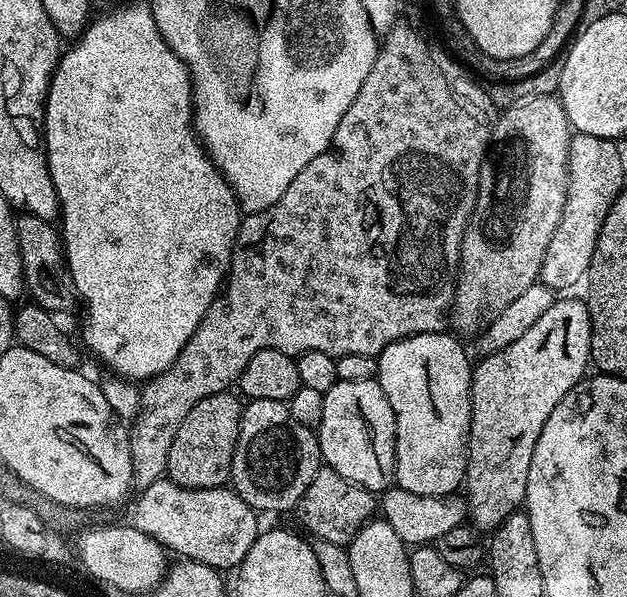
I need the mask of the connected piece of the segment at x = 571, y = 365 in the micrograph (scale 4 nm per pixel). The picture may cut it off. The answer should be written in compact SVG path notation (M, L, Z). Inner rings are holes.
M571 295L564 297L567 297L564 301L563 298L554 301L545 311L545 315L541 315L537 319L537 323L533 323L533 327L529 327L529 331L525 331L525 335L521 335L521 339L509 343L509 347L505 347L501 351L486 354L482 358L483 362L480 365L478 362L474 366L471 374L471 430L467 432L467 476L465 478L467 493L465 492L465 500L467 517L476 530L494 531L505 518L516 513L517 508L526 502L529 459L533 459L533 447L537 447L537 435L541 435L541 427L545 427L545 419L549 419L549 415L553 415L553 407L557 407L557 403L561 403L561 399L565 399L565 395L569 395L573 386L584 380L585 374L588 372L586 369L589 369L591 359L591 316L587 310L587 302L583 299L574 301Z

